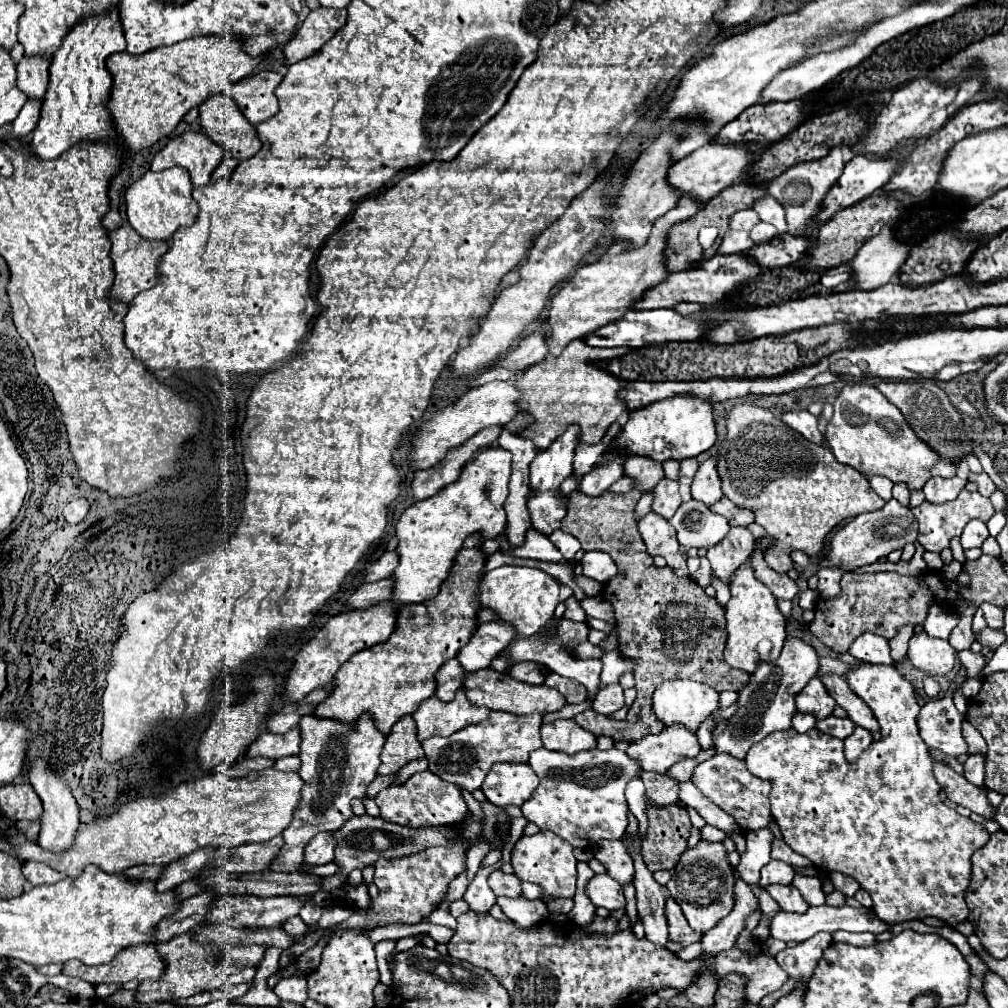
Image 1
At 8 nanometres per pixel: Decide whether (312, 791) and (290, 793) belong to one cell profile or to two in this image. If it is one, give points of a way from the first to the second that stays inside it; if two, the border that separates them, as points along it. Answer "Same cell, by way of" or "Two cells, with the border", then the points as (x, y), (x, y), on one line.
Two cells, with the border (282, 834), (290, 826), (294, 811), (300, 802), (303, 781), (298, 772)

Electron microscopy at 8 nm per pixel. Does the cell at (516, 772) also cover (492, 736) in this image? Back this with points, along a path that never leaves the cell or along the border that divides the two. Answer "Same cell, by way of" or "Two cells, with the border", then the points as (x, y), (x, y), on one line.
Two cells, with the border (480, 788), (482, 786), (482, 783), (484, 782), (484, 779), (486, 778), (486, 775), (488, 775), (490, 769), (496, 763), (528, 762)

